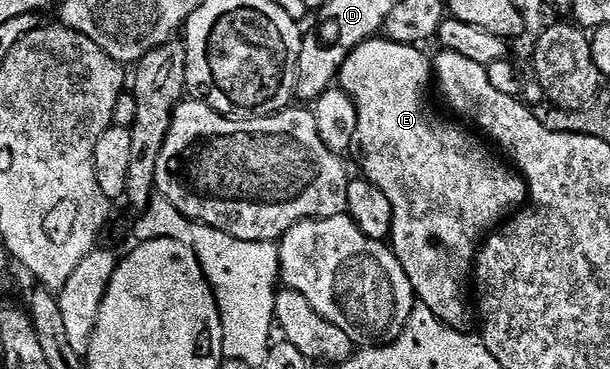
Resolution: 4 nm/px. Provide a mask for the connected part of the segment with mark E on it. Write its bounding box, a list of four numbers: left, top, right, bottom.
[339,39,527,330]

